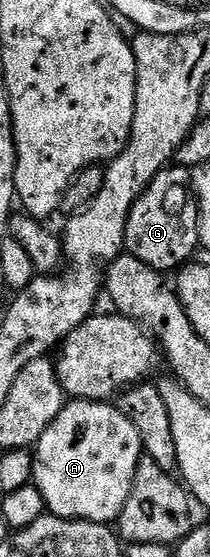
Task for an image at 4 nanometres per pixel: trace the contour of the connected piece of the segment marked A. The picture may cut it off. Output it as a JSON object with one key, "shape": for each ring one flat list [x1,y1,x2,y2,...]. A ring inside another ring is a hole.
{"shape":[[73,399,54,417,34,448,31,482,42,493,47,514,63,519,112,525,130,497,136,470,144,455,138,429,111,402]]}

